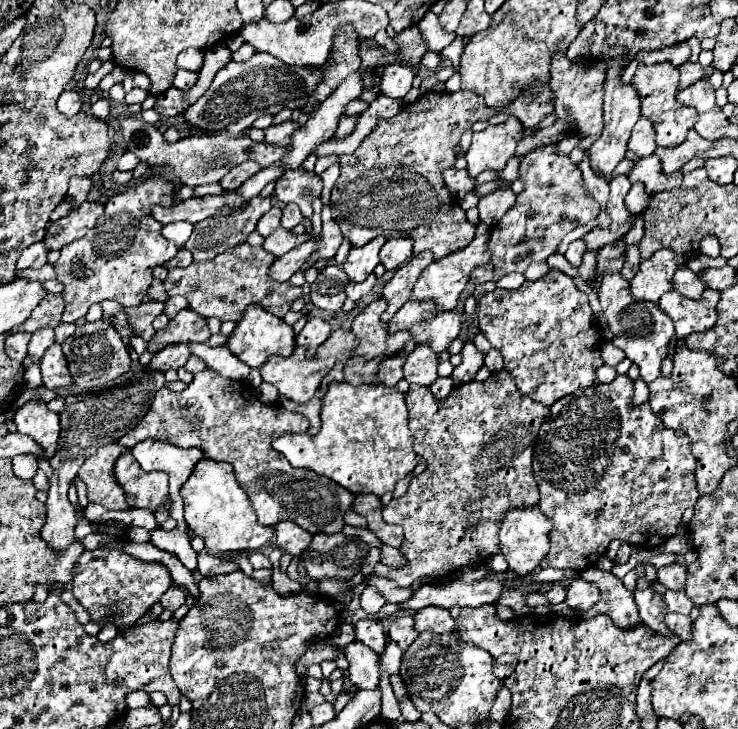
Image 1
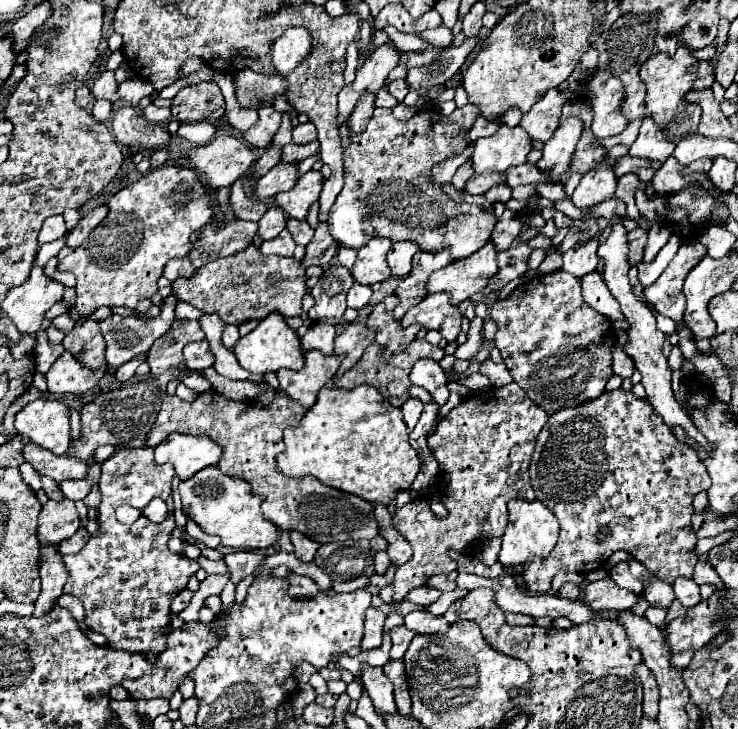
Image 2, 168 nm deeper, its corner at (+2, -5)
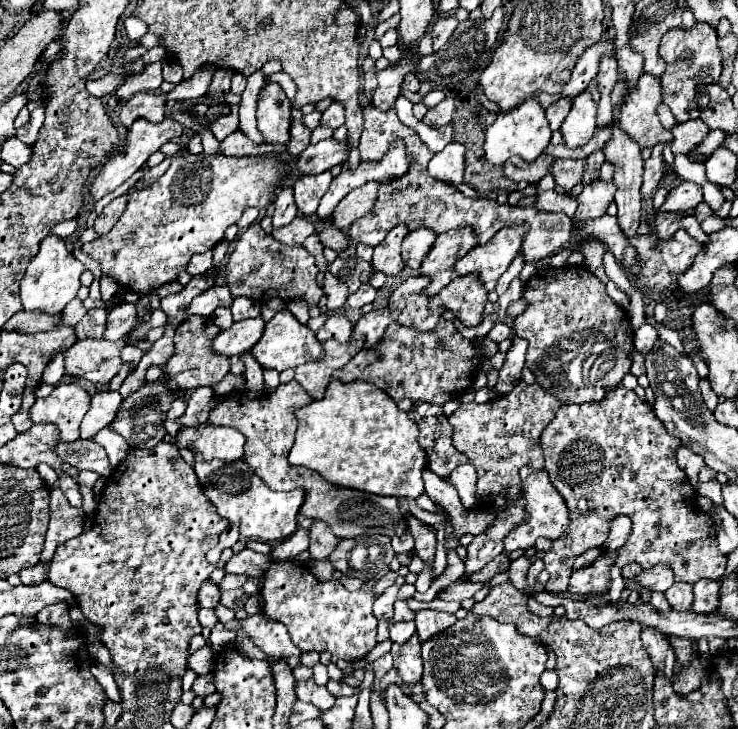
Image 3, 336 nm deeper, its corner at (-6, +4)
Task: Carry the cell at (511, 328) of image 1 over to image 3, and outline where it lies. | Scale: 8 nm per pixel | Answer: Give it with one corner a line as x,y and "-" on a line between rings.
570,265
560,269
542,269
528,279
522,299
528,301
528,307
514,319
512,333
528,341
526,367
534,373
536,383
550,395
558,397
560,403
600,401
630,371
630,351
634,349
634,329
630,325
630,317
608,297
602,281
588,269

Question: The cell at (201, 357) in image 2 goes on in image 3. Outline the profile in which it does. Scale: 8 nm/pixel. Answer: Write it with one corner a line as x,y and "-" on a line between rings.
260,317
234,323
230,329
226,329
226,331
218,333
218,337
214,337
214,353
232,357
232,355
250,351
262,337
262,331
264,331
264,321

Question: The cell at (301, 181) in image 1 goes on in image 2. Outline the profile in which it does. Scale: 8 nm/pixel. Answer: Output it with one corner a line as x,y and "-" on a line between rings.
310,170
298,180
298,184
292,190
276,194
276,204
290,218
304,220
308,214
308,208
318,200
320,190
322,190
322,174

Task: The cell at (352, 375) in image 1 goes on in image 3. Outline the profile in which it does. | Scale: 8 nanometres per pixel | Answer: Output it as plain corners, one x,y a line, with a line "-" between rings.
444,319
436,325
434,331
426,333
416,333
408,327
398,327
398,323
392,323
386,329
382,341
376,347
358,351
348,365
336,371
336,379
342,383
356,379
370,381
386,391
394,401
416,399
442,405
466,391
466,387
474,381
474,371
480,371
480,361
480,351
472,341
462,339
452,321

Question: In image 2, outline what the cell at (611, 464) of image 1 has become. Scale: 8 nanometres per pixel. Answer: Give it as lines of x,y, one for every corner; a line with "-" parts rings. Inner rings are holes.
614,390
604,392
602,398
554,412
536,440
530,462
530,478
536,498
554,510
560,522
560,538
550,556
524,562
522,576
528,590
536,594
548,592
556,572
568,570
586,574
602,568
618,550
628,552
662,582
674,584
680,576
692,578
698,562
698,556
692,552
698,542
696,532
692,532
692,498
710,488
710,476
698,454
676,440
662,418
654,414
650,402
638,400
626,390
-
602,526
608,528
608,536
598,542
596,534

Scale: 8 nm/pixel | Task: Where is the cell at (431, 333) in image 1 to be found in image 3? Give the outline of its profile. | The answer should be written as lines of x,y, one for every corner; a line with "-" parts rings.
464,275
450,281
446,289
442,289
436,297
432,297
430,309
446,307
464,327
476,327
480,323
486,301
488,301
486,289
478,281
478,277

